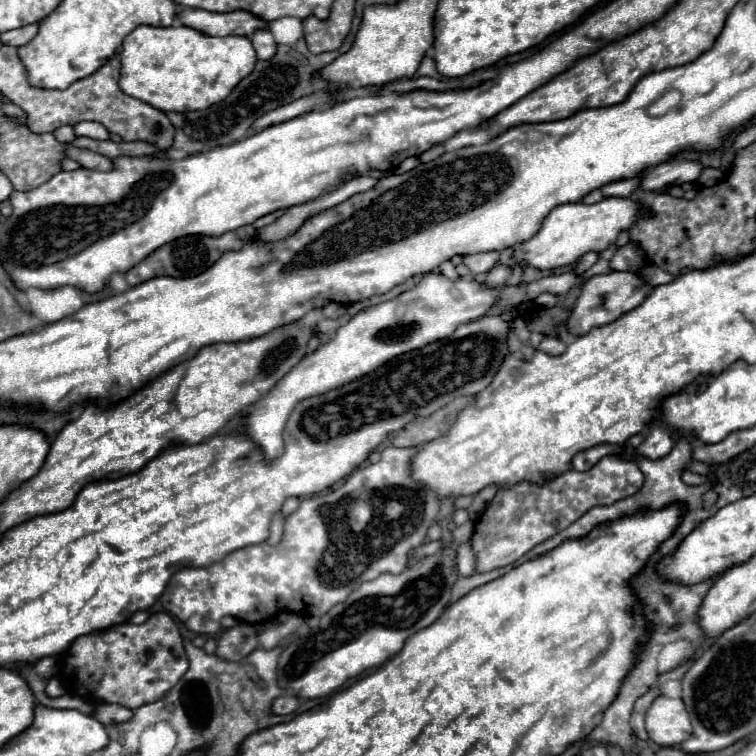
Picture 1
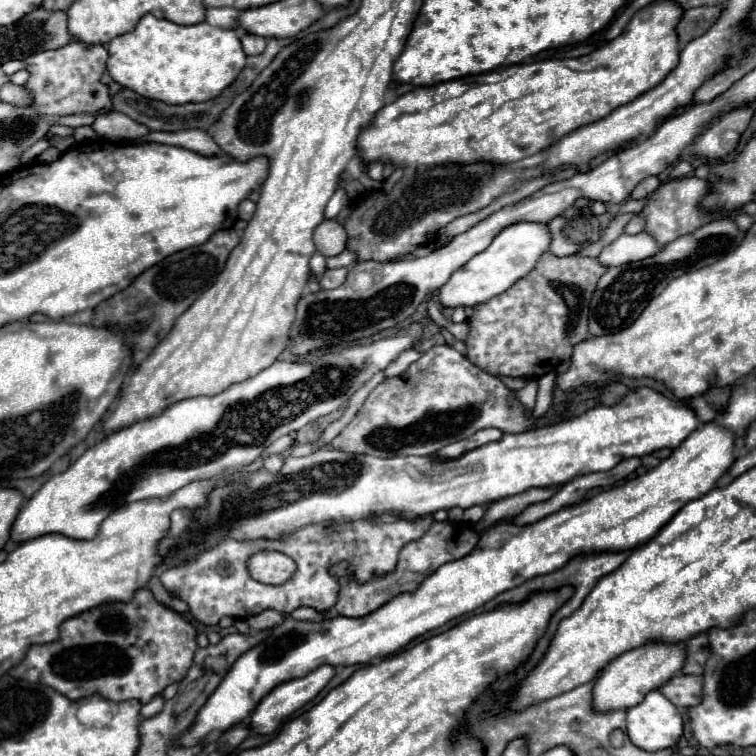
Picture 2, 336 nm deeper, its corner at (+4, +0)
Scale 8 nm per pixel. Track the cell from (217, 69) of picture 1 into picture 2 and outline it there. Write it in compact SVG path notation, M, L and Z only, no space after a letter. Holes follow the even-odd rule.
M146 14L132 32L116 36L108 44L108 54L108 72L120 86L166 104L212 100L236 80L246 64L236 30L216 28L206 22L178 26L152 14Z

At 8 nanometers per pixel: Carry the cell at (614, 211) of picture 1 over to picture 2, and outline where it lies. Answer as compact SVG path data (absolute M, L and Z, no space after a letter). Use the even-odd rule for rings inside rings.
M518 222L504 228L488 246L488 250L472 258L466 266L462 266L456 274L452 274L452 278L438 290L442 306L444 308L478 306L482 302L488 302L496 294L502 294L504 290L508 290L518 280L526 278L534 270L540 256L550 250L550 242L552 234L546 224Z

